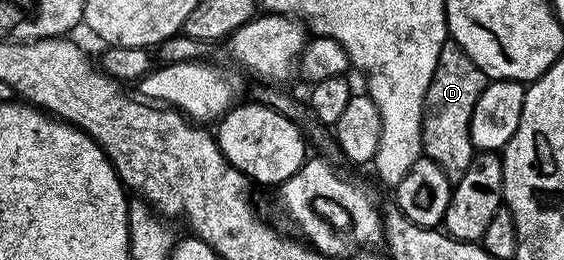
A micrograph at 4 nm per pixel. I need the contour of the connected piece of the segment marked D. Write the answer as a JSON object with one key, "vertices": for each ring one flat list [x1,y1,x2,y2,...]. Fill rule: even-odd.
{"vertices":[[449,42,444,45,438,58,438,66,434,66,434,78,430,78,428,93,424,99,424,122,422,134,423,155,427,159,438,162,448,179,455,182,466,174,474,155,470,122,474,118,474,106,478,106,478,98,488,88,488,75,462,49]]}

